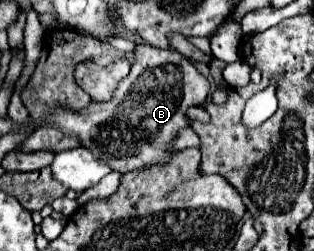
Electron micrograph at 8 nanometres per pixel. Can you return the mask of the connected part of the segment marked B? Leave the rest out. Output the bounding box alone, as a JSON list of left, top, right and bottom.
[48,45,210,173]

